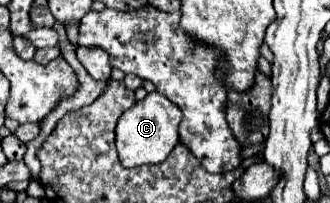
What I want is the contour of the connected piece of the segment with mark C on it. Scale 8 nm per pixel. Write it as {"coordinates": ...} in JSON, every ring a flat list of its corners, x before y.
{"coordinates":[[151,92,145,100,133,104,117,122,117,154,125,168,163,162,179,142,177,126,181,122,181,110,169,102,163,94]]}

